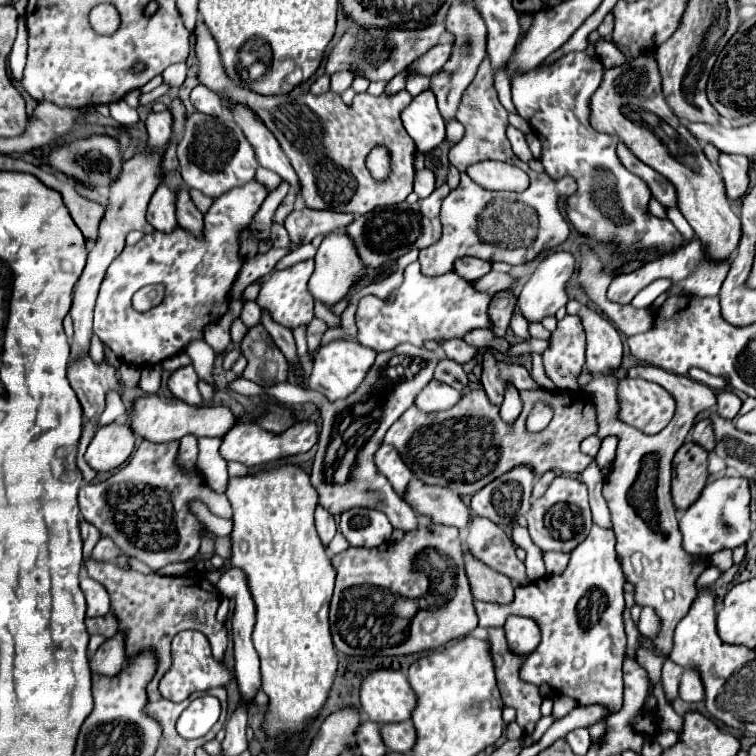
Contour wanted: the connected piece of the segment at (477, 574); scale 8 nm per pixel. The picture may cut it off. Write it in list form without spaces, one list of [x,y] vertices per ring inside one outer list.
[[[465,552],[465,570],[469,576],[471,592],[475,598],[483,602],[495,602],[495,604],[511,604],[515,586],[511,580],[493,568],[487,568],[483,562],[475,560]]]

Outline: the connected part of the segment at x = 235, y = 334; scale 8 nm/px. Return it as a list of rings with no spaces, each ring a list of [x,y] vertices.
[[[235,320],[233,326],[230,328],[232,342],[236,344],[236,347],[239,346],[240,342],[244,338],[248,331],[248,328],[241,322],[241,320]]]

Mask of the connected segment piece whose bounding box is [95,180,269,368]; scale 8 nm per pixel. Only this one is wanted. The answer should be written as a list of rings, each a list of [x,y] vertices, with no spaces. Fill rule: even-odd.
[[[251,180],[245,186],[233,188],[225,192],[223,196],[215,198],[211,208],[203,214],[203,234],[195,236],[189,230],[177,226],[173,232],[153,232],[143,236],[137,244],[125,246],[125,250],[111,262],[111,266],[105,272],[97,304],[95,304],[95,334],[105,342],[125,364],[131,366],[153,366],[165,358],[171,358],[179,352],[187,350],[187,344],[193,340],[203,340],[205,326],[211,322],[217,322],[229,306],[229,296],[231,288],[237,280],[237,274],[243,266],[245,260],[239,256],[239,234],[249,228],[253,216],[269,196],[267,188]],[[147,284],[163,284],[165,286],[165,298],[159,306],[147,310],[147,312],[137,312],[131,306],[133,294],[147,286]]]

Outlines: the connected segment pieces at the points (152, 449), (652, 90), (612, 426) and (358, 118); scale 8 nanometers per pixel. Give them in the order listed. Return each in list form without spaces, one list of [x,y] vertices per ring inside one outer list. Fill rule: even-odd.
[[[143,440],[109,480],[87,484],[79,490],[79,508],[83,518],[97,526],[101,534],[113,538],[127,556],[145,562],[153,570],[189,560],[199,552],[199,532],[203,526],[189,512],[189,502],[193,498],[203,500],[213,514],[231,518],[231,504],[225,494],[213,492],[199,472],[185,474],[175,466],[177,448],[177,440],[163,444]]]
[[[643,52],[627,64],[605,70],[603,82],[591,98],[591,126],[597,132],[619,136],[641,162],[677,188],[677,206],[695,230],[709,260],[723,262],[733,256],[741,240],[739,216],[733,214],[723,180],[703,154],[701,144],[677,122],[677,116],[661,96],[661,74],[655,52]]]
[[[635,366],[635,368],[649,368],[649,370],[629,370],[629,376],[653,380],[663,388],[667,388],[677,400],[675,418],[659,434],[649,436],[639,432],[637,428],[631,428],[629,424],[619,422],[617,418],[619,380],[615,376],[611,374],[597,376],[583,390],[591,394],[597,404],[597,412],[599,412],[597,436],[619,438],[617,456],[603,484],[603,498],[607,500],[607,506],[611,510],[613,532],[617,536],[617,554],[623,558],[623,564],[621,564],[623,574],[627,582],[635,586],[635,602],[639,606],[651,606],[661,622],[657,636],[649,638],[653,644],[653,650],[643,646],[643,638],[647,636],[641,634],[639,648],[635,652],[635,660],[649,674],[649,684],[651,684],[649,694],[651,694],[655,684],[661,680],[661,666],[671,652],[675,626],[683,616],[687,616],[693,600],[697,598],[695,580],[707,568],[705,562],[695,562],[701,556],[687,556],[687,552],[683,552],[681,548],[681,538],[677,528],[679,512],[675,506],[671,506],[671,460],[679,450],[679,446],[685,442],[687,434],[691,432],[695,416],[701,410],[715,406],[715,392],[705,384],[691,380],[689,376],[671,374],[671,372],[665,372],[663,368],[655,368],[655,366]]]
[[[203,20],[197,22],[195,42],[199,60],[199,82],[219,92],[221,96],[223,92],[227,92],[227,96],[243,100],[243,104],[253,108],[257,116],[265,120],[267,128],[275,134],[299,176],[301,196],[307,208],[351,212],[361,216],[377,206],[403,202],[413,192],[415,142],[401,124],[401,110],[407,108],[413,100],[413,96],[407,90],[391,98],[383,94],[375,98],[363,92],[355,96],[353,106],[345,106],[341,102],[341,96],[333,96],[333,92],[315,96],[311,92],[303,94],[299,88],[291,90],[289,94],[261,96],[253,90],[239,88],[229,80],[229,76],[223,70],[219,48]],[[375,146],[385,146],[389,150],[391,160],[391,170],[387,178],[383,178],[381,182],[373,180],[365,166],[365,158]],[[335,166],[341,166],[343,170],[335,170]]]

